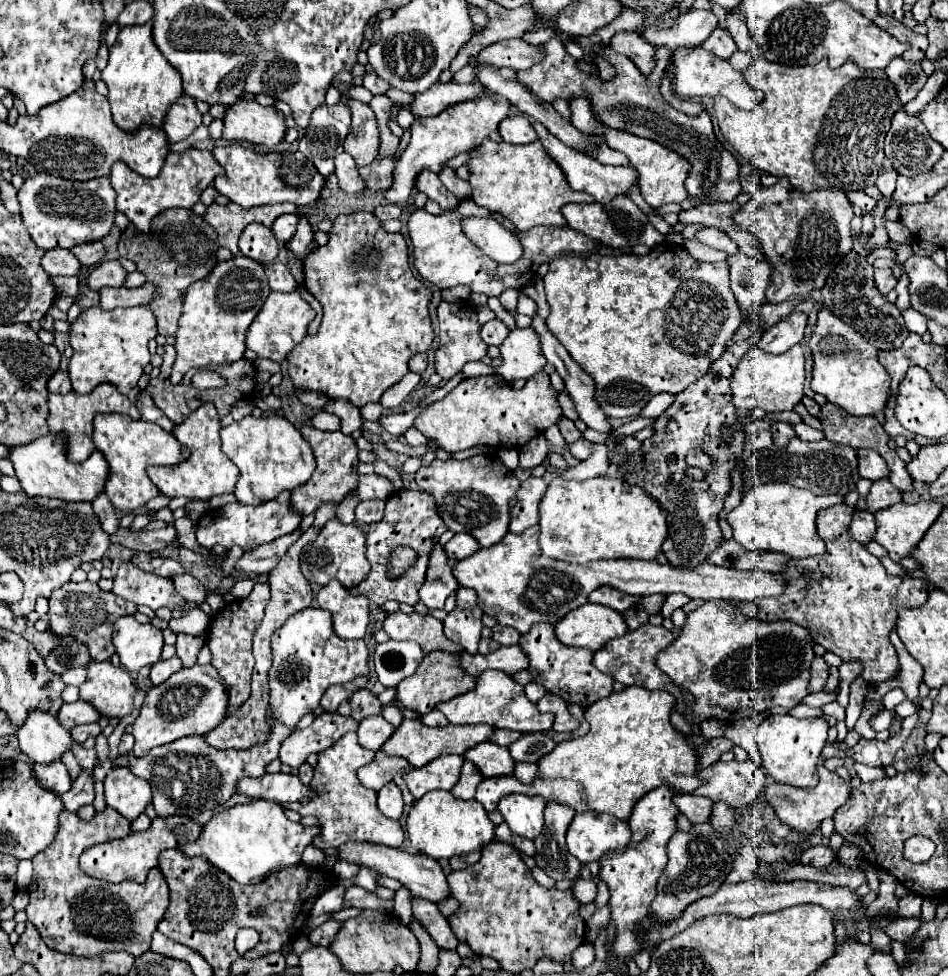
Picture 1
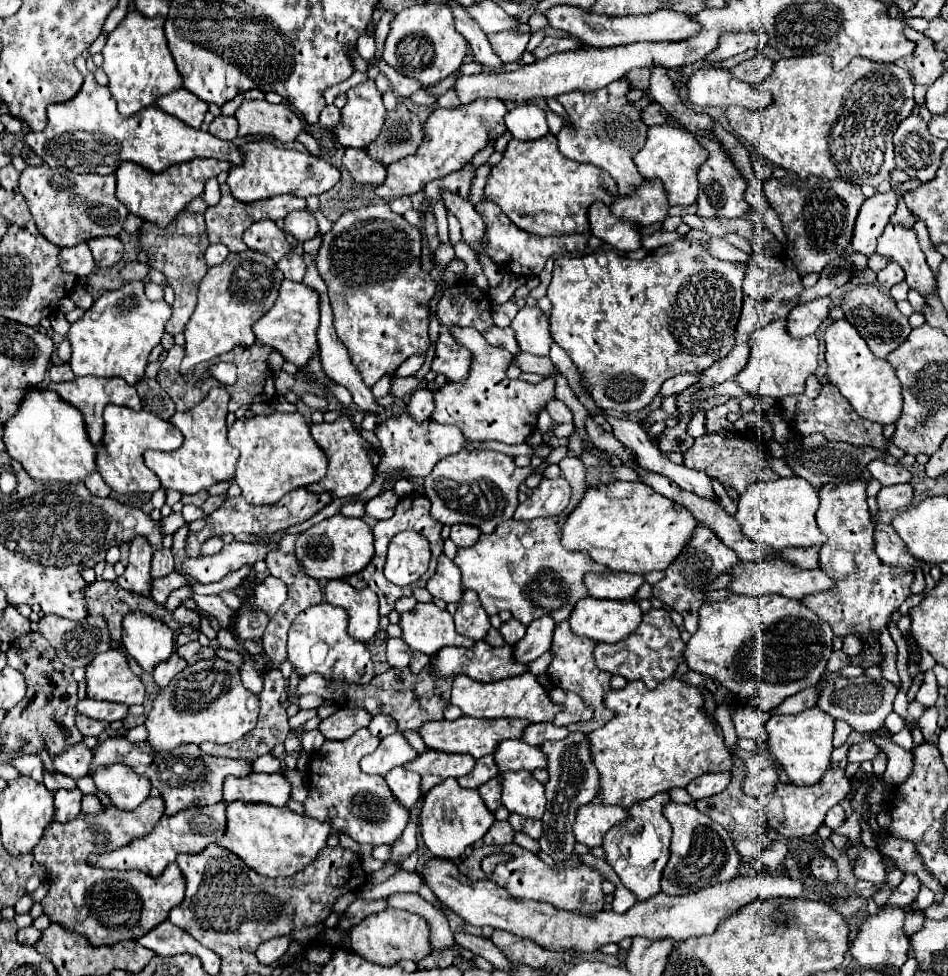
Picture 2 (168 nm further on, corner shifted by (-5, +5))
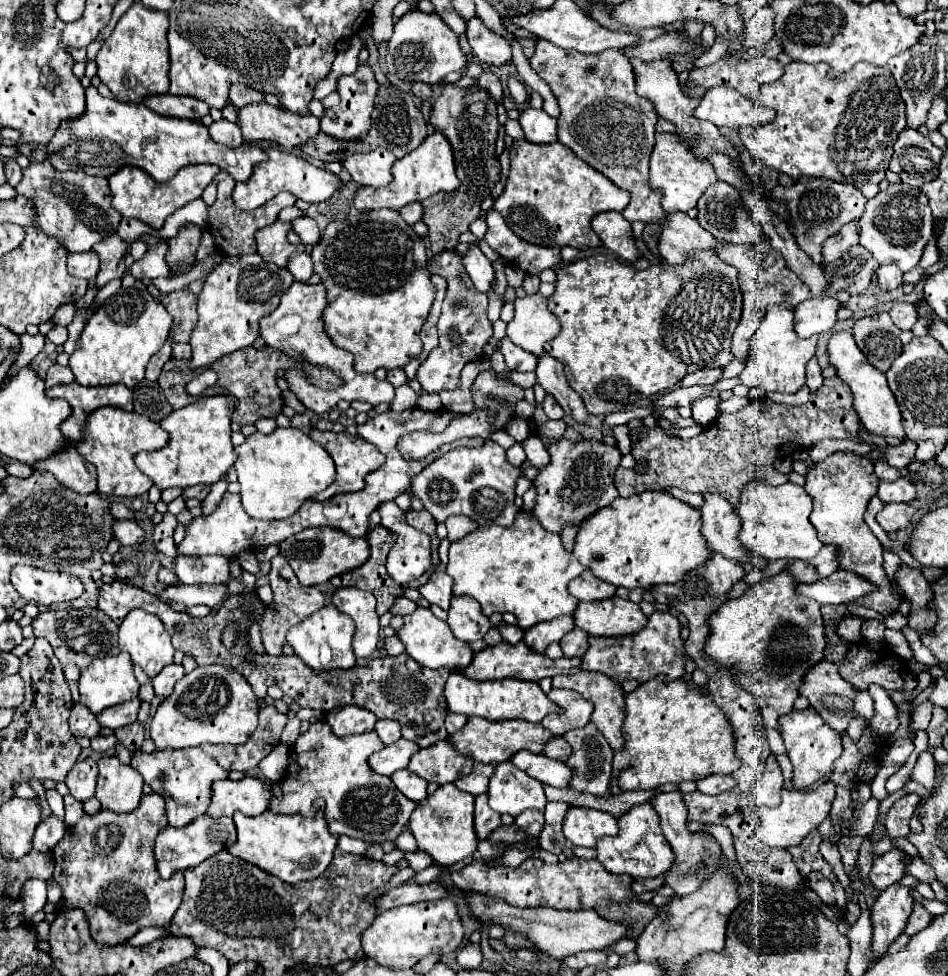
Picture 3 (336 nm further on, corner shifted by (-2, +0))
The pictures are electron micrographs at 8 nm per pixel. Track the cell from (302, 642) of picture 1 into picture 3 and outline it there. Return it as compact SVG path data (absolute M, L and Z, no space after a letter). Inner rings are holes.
M326 605L320 611L312 613L308 619L300 621L300 625L288 631L286 641L294 647L294 653L314 671L330 671L330 669L352 669L356 665L356 657L352 651L352 635L354 621L338 611L334 605Z

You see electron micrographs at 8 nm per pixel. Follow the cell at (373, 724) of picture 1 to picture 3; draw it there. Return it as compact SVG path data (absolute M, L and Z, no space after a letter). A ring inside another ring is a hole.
M378 721L376 727L374 727L374 731L378 733L378 737L386 745L390 745L390 743L394 743L394 741L398 741L402 737L400 735L400 723L396 723L396 721Z

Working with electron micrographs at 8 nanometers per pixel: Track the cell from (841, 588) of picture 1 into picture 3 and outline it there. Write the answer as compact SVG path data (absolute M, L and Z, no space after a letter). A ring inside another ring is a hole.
M848 451L832 453L830 457L808 465L804 487L806 487L808 495L812 495L812 499L814 499L814 511L810 515L810 521L816 527L820 541L838 545L840 567L852 569L854 573L868 579L870 583L876 583L880 587L880 593L884 593L884 595L870 595L870 597L862 599L860 603L870 605L872 609L880 611L882 615L890 615L898 607L900 601L896 597L892 597L890 581L882 569L882 545L862 519L862 515L868 507L868 501L878 491L878 479L874 475L872 461L864 455L856 455L856 453L848 453Z

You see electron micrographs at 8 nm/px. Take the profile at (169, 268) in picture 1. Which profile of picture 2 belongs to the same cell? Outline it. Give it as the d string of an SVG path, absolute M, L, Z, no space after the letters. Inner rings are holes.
M181 210L167 228L159 228L151 222L143 222L143 226L139 230L139 246L147 254L149 266L159 270L161 274L165 274L167 282L175 290L173 316L165 324L165 332L175 336L175 334L183 332L187 320L191 318L195 304L197 304L197 286L207 272L205 250L209 246L209 238L207 238L205 220L201 214L187 214L185 210Z

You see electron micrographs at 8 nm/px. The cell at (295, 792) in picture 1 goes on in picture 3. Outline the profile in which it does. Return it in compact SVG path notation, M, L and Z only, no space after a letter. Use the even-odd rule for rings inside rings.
M244 777L240 781L216 781L212 783L212 801L208 805L208 817L232 817L236 811L244 815L260 815L268 809L268 797L272 791L266 783L254 777Z

